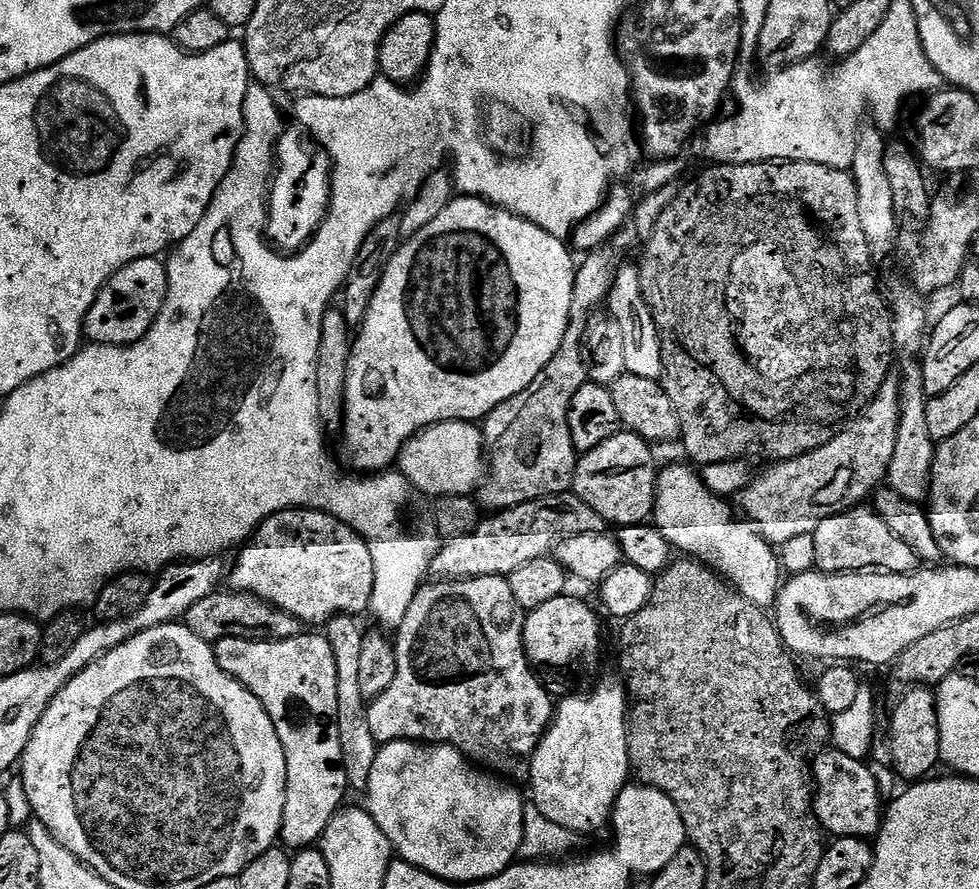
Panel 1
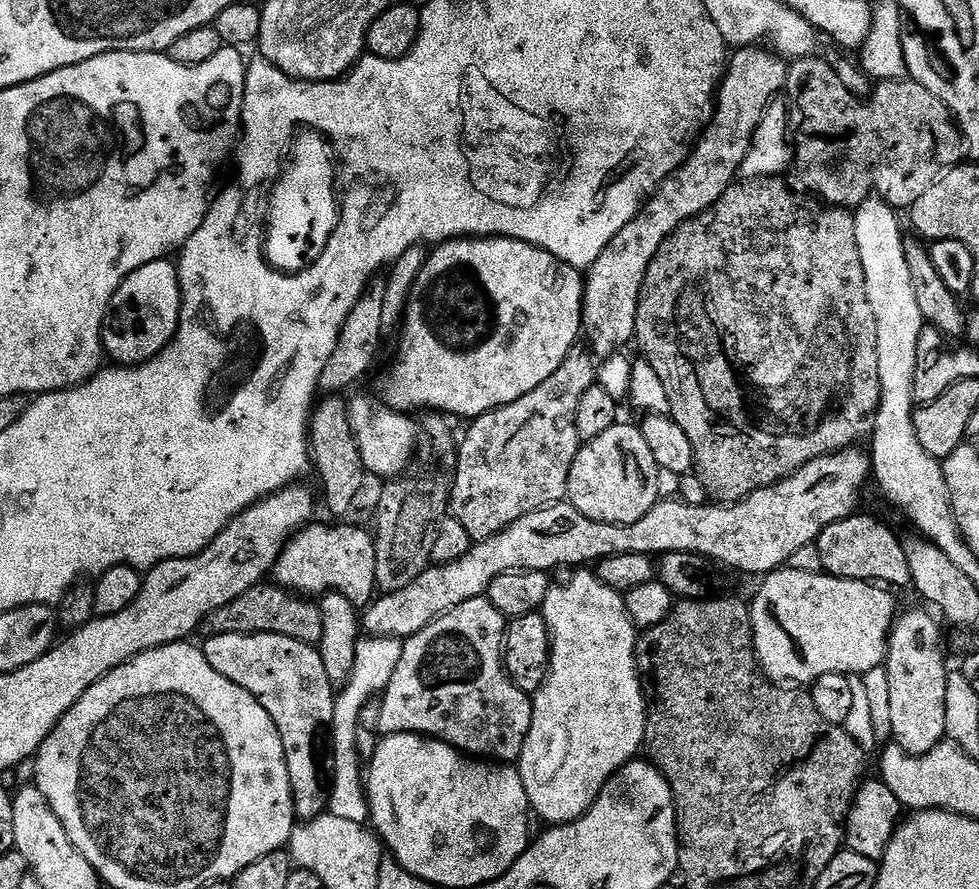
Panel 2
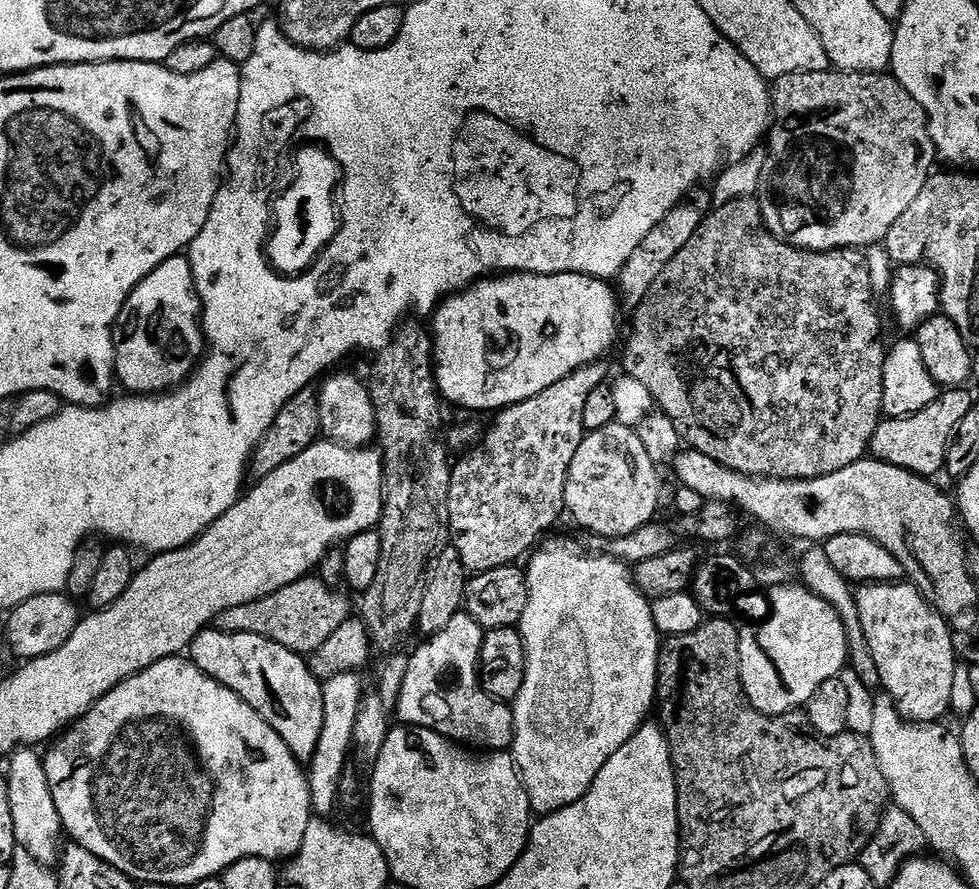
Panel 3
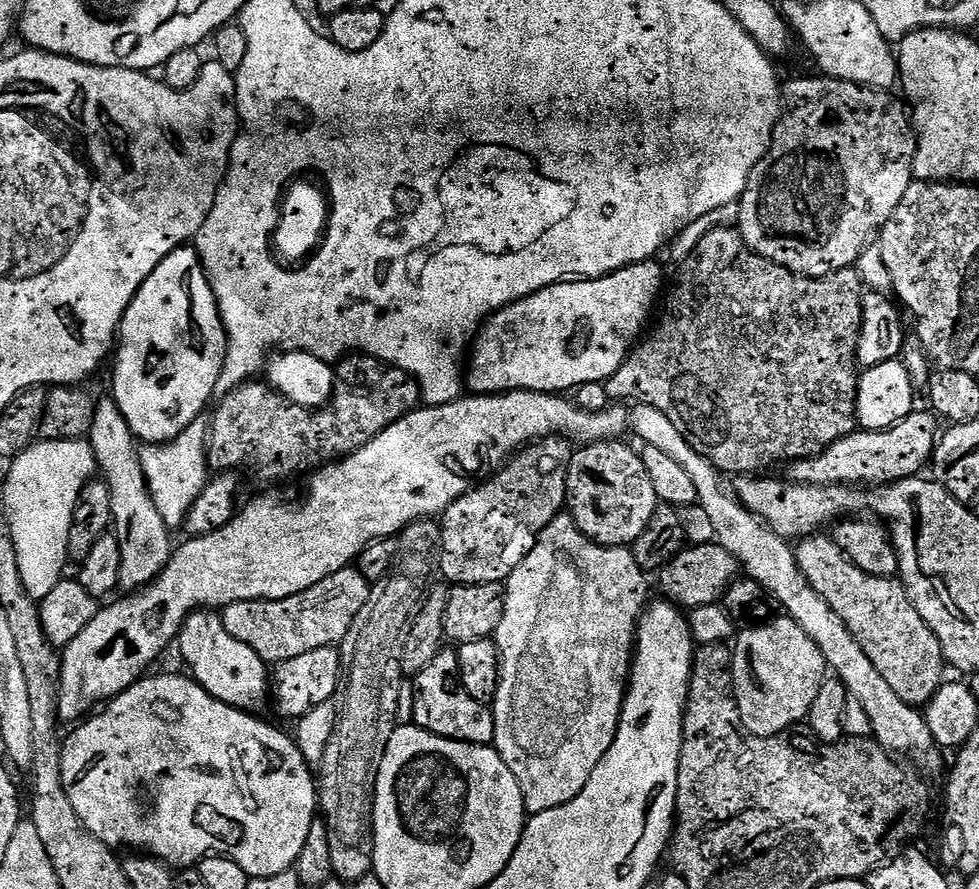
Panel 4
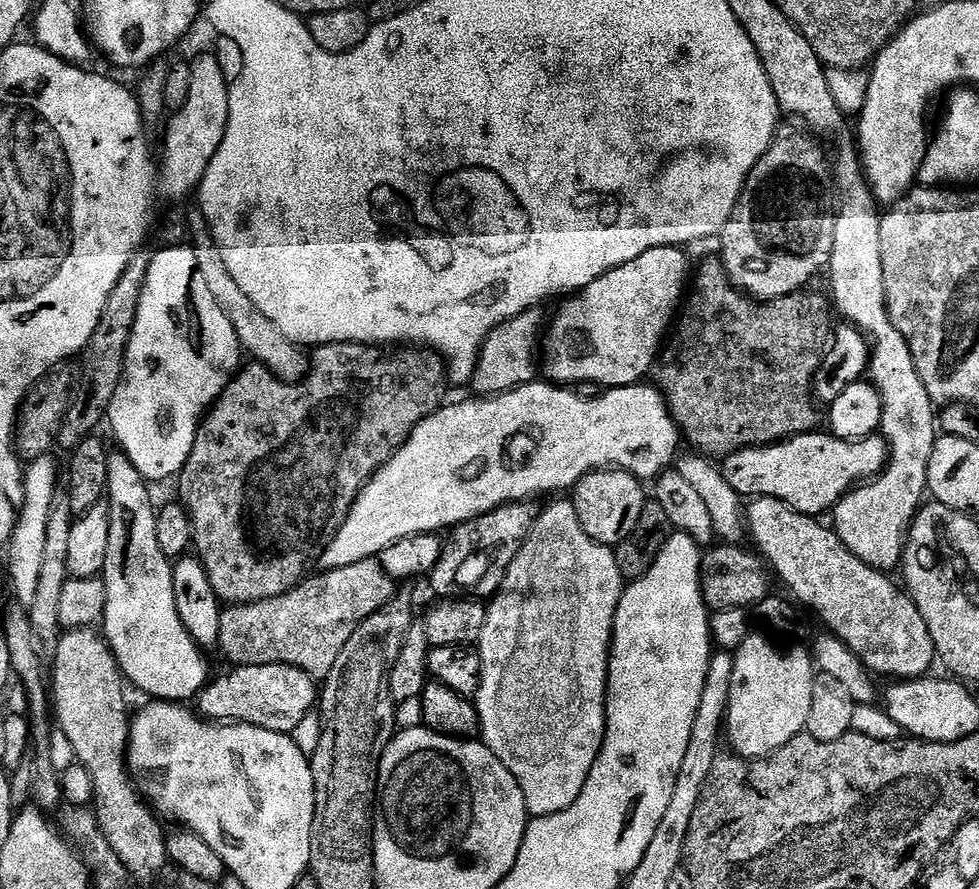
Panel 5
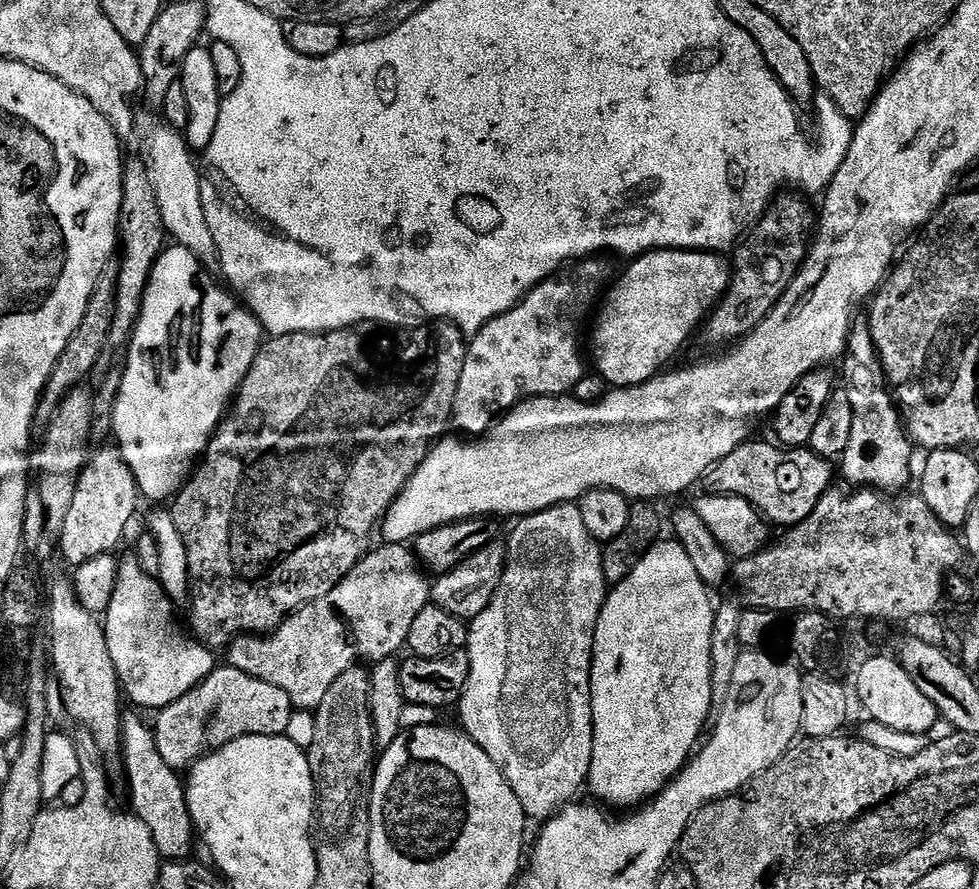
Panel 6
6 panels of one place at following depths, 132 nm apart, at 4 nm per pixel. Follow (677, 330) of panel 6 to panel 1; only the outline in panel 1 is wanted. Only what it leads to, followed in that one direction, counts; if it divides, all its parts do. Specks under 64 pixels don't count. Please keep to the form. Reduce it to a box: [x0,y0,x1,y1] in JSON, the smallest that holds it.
[342,195,577,474]

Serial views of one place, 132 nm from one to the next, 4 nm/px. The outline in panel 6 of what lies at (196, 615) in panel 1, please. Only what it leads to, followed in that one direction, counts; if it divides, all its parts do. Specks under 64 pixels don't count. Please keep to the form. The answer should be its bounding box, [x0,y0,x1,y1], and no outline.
[226,542,430,710]

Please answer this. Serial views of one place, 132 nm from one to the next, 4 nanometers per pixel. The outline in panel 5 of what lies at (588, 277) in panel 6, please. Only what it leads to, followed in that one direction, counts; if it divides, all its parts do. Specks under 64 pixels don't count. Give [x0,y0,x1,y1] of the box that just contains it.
[470,308,546,397]

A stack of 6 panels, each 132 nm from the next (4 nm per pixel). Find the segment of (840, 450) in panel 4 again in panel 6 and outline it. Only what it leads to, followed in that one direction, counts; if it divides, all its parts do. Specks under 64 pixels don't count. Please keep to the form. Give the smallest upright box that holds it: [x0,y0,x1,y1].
[702,439,833,525]

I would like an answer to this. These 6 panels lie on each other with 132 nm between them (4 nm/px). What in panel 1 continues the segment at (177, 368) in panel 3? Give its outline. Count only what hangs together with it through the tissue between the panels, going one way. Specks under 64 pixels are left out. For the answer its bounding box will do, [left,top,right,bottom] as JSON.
[84,256,168,346]

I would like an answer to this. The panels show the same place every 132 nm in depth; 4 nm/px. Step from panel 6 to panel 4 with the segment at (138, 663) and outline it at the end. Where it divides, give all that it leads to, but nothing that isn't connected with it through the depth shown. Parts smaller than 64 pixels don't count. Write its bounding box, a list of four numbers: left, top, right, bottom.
[94,410,174,590]

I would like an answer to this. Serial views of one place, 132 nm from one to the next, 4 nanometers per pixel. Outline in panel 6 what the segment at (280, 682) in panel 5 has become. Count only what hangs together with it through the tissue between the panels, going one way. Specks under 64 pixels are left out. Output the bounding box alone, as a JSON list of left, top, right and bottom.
[155,666,294,769]

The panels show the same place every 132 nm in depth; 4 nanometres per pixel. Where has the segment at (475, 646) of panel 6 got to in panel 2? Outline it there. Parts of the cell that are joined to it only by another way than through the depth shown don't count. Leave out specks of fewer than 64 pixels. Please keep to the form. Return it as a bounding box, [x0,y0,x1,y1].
[518,570,648,826]

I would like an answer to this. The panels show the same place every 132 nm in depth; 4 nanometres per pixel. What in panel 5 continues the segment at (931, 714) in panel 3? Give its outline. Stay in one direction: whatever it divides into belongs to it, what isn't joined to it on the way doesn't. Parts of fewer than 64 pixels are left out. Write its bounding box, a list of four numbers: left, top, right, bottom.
[746,496,938,681]

